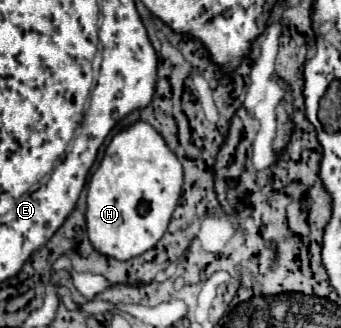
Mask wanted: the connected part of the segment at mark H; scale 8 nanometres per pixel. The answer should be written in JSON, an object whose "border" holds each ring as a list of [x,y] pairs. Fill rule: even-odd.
{"border":[[[146,122],[116,134],[88,182],[86,230],[92,246],[120,262],[144,254],[164,236],[182,190],[182,164]]]}

